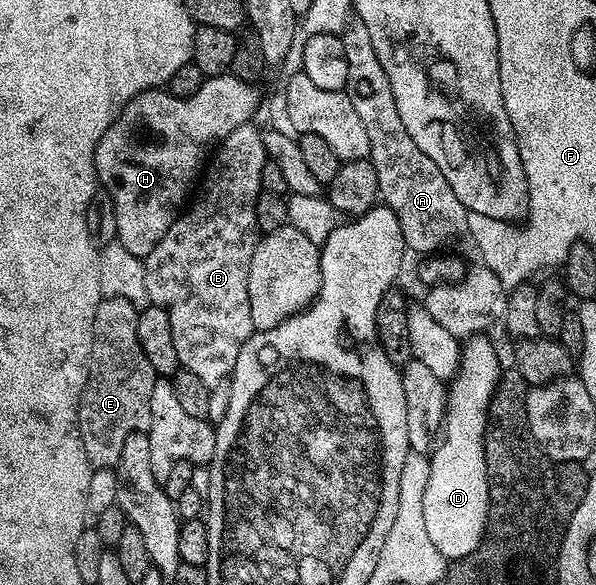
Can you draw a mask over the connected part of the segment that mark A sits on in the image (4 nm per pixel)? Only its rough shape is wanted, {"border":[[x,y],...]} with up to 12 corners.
{"border":[[350,21],[345,95],[406,247],[466,235],[468,210],[411,140],[367,24]]}

